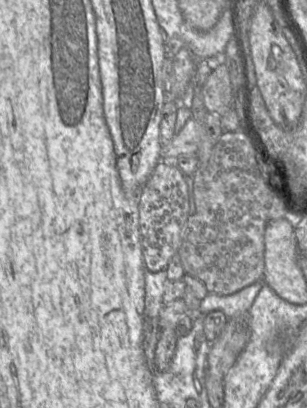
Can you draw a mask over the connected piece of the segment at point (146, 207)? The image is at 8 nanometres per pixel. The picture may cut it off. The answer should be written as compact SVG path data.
M160 161L149 180L138 195L139 231L145 268L149 272L166 270L170 259L178 254L182 241L182 231L191 215L189 209L189 191L186 176L168 161Z

